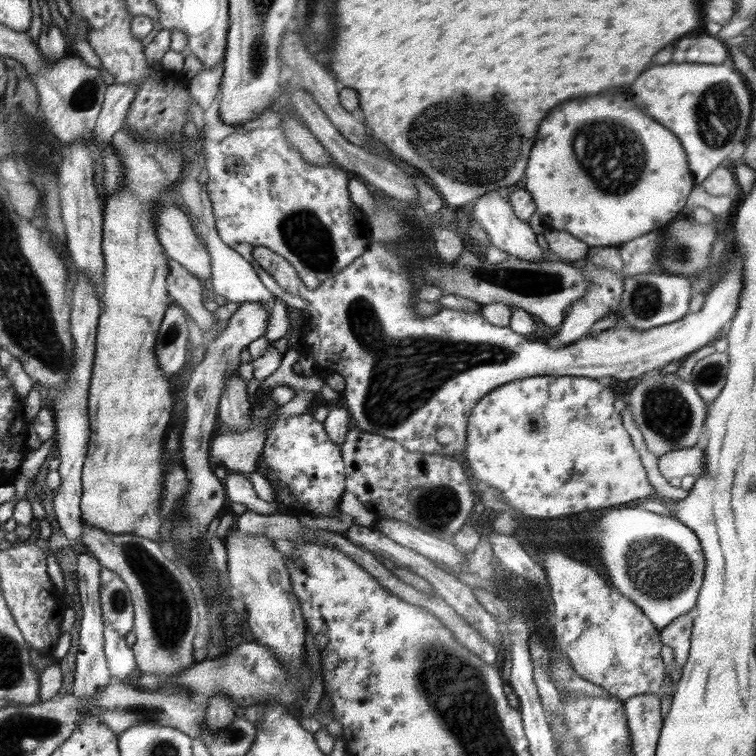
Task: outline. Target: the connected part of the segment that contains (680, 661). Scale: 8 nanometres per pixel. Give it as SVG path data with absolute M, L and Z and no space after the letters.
M688 611L668 623L660 630L660 640L663 645L674 650L674 664L672 667L682 668L688 660L690 650L690 635L694 622L695 611Z

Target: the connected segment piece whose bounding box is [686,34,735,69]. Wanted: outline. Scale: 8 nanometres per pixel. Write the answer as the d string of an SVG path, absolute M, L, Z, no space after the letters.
M702 34L698 44L694 48L686 50L686 60L688 62L698 62L698 64L730 64L734 68L734 60L730 60L730 52L725 42L717 37Z

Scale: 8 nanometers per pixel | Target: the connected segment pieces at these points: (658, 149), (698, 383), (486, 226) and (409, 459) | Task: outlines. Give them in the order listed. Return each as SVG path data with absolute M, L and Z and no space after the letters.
M604 94L604 96L586 96L586 98L576 98L570 102L562 104L564 108L552 110L544 120L538 130L538 140L530 152L528 164L525 168L525 176L522 180L522 187L532 195L536 203L536 213L542 219L545 229L565 231L567 234L578 238L587 246L616 247L625 244L652 232L652 230L663 229L673 220L684 213L684 208L688 202L688 194L694 188L695 180L691 170L688 168L687 154L678 138L660 126L654 118L646 116L642 110L638 110L632 102L630 96L624 94Z
M714 352L702 360L698 360L692 368L692 379L698 394L706 402L718 397L718 393L726 384L726 375L729 366L728 356L722 352Z
M497 190L486 191L476 199L470 218L485 231L489 244L506 251L509 256L530 262L548 260L537 244L536 234L530 229L527 222L523 222L522 219L516 217L512 205L500 196Z
M352 426L341 446L341 455L345 464L345 492L355 494L368 512L376 518L386 516L400 520L418 530L432 534L441 539L452 537L462 528L466 518L473 514L477 500L470 486L470 475L464 470L464 465L456 460L450 460L444 455L410 452L402 444L378 434L370 434Z

